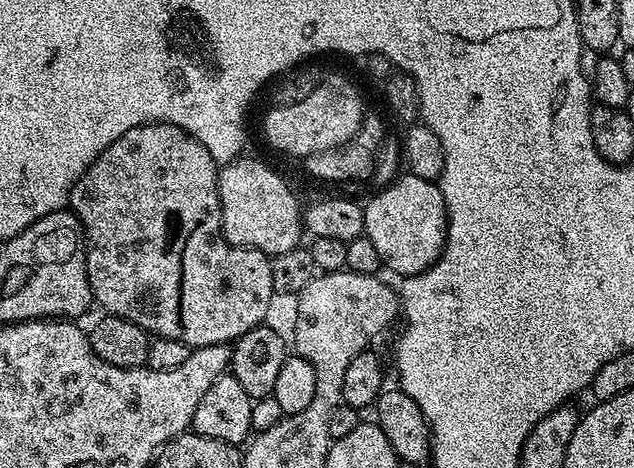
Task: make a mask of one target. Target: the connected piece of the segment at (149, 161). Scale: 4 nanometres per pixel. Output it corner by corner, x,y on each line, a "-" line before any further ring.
146,122
144,126
129,128
105,152
93,160
86,172
79,177
77,184
71,189
70,209
83,224
85,245
87,247
87,275
91,285
91,297
96,303
104,306
108,315
133,320
140,328
152,336
181,340
193,348
200,346
222,346
234,343
245,332
260,325
263,318
271,310
271,298
276,297
271,271
272,259
260,250
252,250
234,245
223,236
223,209
219,203
219,171
220,167
209,156
209,152
196,138
191,137
179,126
168,122

